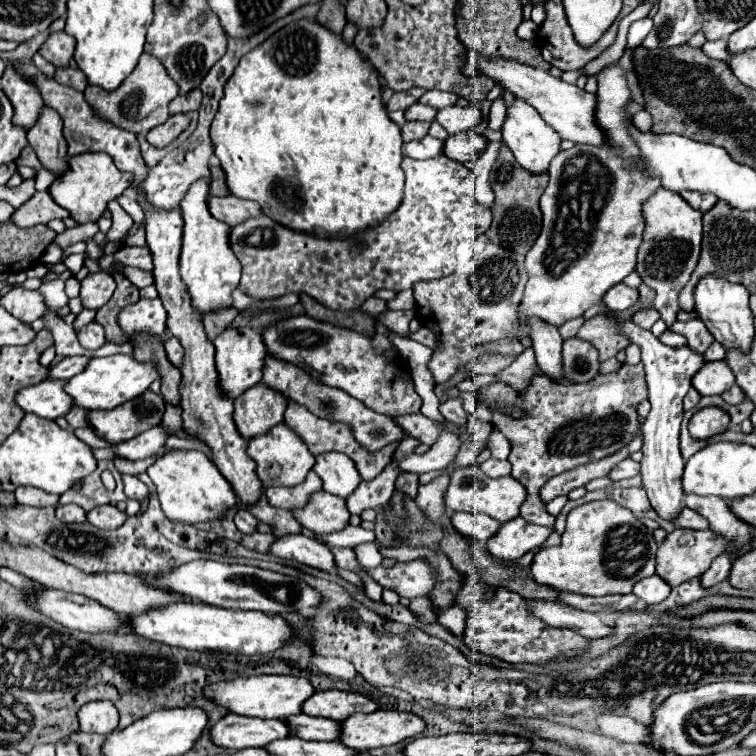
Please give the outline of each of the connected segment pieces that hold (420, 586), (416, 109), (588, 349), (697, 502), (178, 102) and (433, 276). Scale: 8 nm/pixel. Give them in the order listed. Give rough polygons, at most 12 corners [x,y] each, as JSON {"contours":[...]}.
{"contours":[[[426,560],[366,572],[400,598],[428,596],[438,572]],[[412,104],[404,110],[406,120],[428,120],[436,116],[436,108]],[[582,338],[564,340],[568,382],[598,374],[598,350]],[[686,494],[686,506],[708,518],[732,546],[750,542],[750,526],[722,498]],[[200,90],[180,94],[170,102],[170,114],[200,108]],[[450,158],[402,160],[380,226],[230,228],[246,296],[356,310],[456,268],[492,212]]]}

